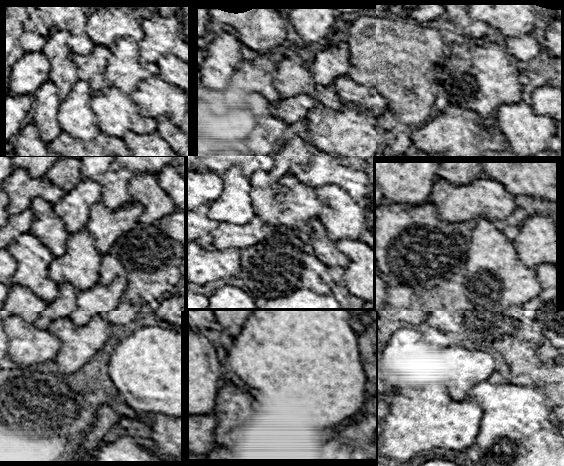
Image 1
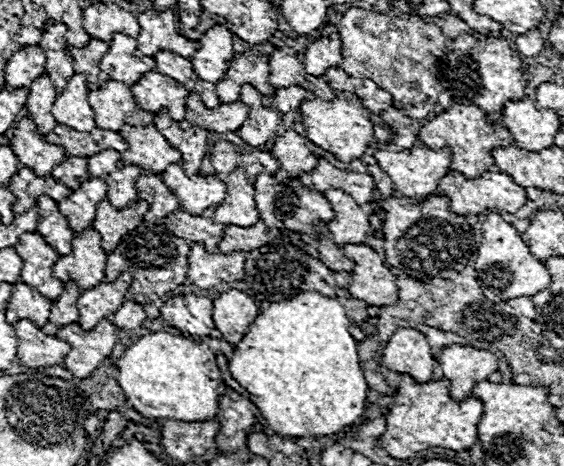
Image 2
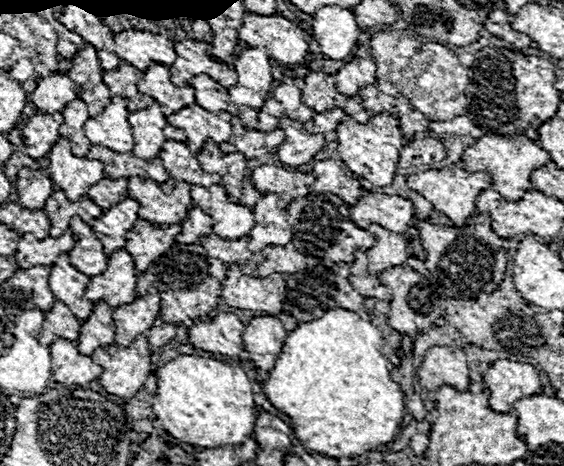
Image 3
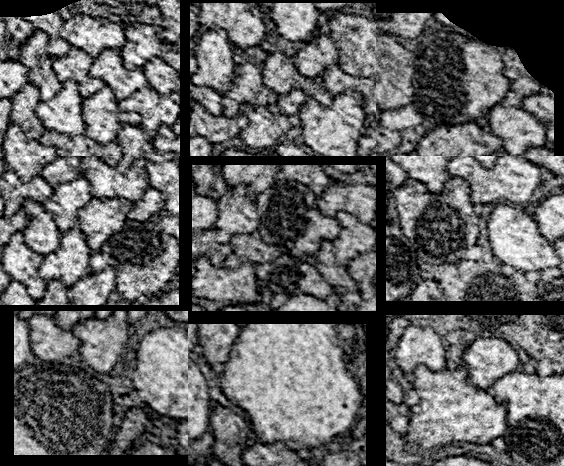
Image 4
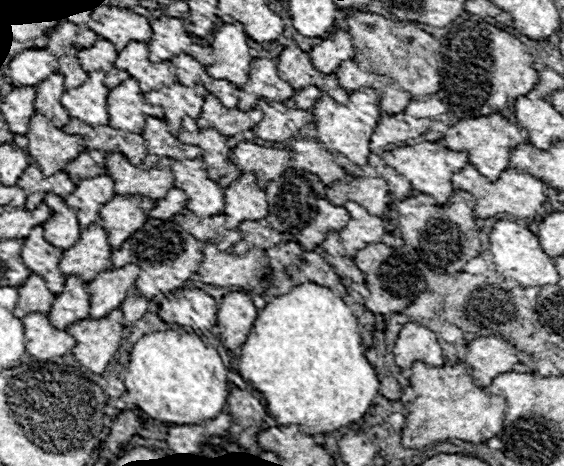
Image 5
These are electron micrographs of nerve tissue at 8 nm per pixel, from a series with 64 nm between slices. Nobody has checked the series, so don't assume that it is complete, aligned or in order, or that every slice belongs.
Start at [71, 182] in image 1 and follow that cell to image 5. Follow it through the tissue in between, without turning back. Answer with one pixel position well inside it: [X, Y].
[94, 163]

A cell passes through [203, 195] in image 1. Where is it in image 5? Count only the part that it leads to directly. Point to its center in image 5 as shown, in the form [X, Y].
[206, 199]

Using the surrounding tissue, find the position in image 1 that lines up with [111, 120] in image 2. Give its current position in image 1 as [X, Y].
[116, 127]

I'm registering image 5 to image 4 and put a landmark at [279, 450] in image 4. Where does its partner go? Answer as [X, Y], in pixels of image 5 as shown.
[293, 434]

